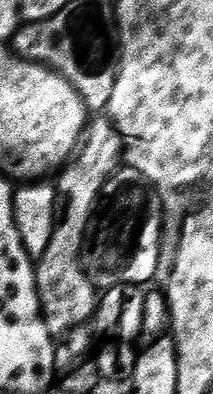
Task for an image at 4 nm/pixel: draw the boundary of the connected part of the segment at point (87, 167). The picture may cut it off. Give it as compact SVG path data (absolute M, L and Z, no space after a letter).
M97 114L86 123L85 133L81 136L81 142L75 155L69 163L60 169L59 175L55 180L57 189L57 225L51 234L51 242L47 242L47 250L36 261L35 271L37 273L37 293L41 303L41 317L45 319L47 330L55 338L60 338L73 328L88 325L94 319L99 303L98 289L93 287L89 280L89 275L85 273L81 263L81 249L86 247L85 231L90 231L91 221L99 208L101 191L113 173L123 164L123 153L125 144L121 140L119 130L109 119L108 115Z

